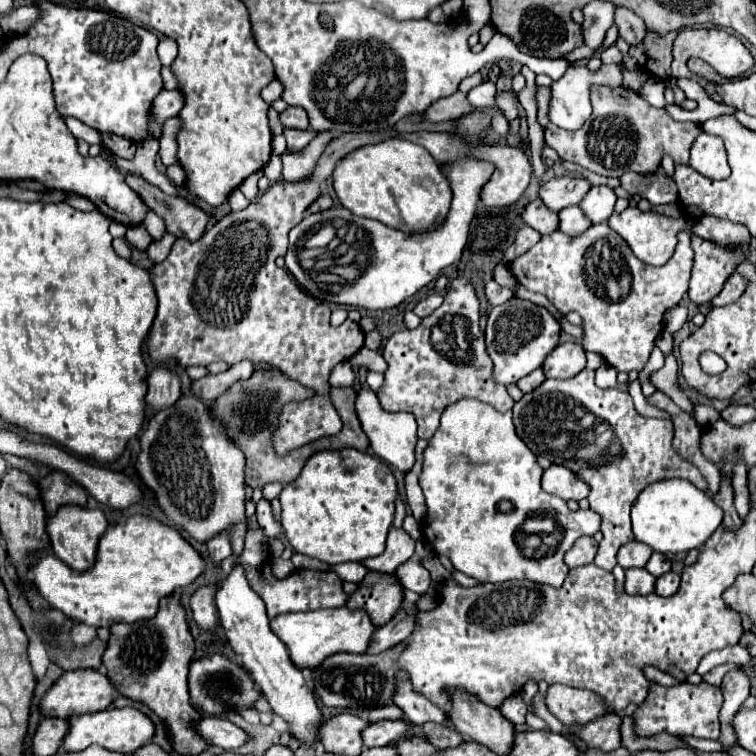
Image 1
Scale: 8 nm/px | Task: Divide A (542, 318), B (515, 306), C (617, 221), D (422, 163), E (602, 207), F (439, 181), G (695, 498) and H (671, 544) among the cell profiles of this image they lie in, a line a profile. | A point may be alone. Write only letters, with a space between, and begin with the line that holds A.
A B
C
D F
E
G H

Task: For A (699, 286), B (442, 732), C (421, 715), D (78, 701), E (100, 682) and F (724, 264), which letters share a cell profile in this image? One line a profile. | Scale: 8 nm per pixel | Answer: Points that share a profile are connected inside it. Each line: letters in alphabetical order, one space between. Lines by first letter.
A F
B
C
D E

